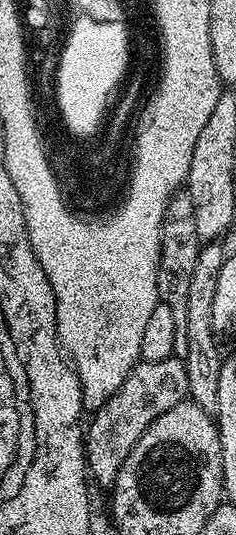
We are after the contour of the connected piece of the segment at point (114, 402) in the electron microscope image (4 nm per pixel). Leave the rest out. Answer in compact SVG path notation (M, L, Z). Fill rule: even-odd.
M174 355L161 362L145 362L140 360L135 368L121 382L121 386L109 398L109 402L94 409L91 425L85 428L85 455L87 470L92 481L99 484L114 485L117 474L129 458L129 450L137 446L137 438L149 430L149 426L165 410L173 410L173 406L188 399L187 365L180 357Z

